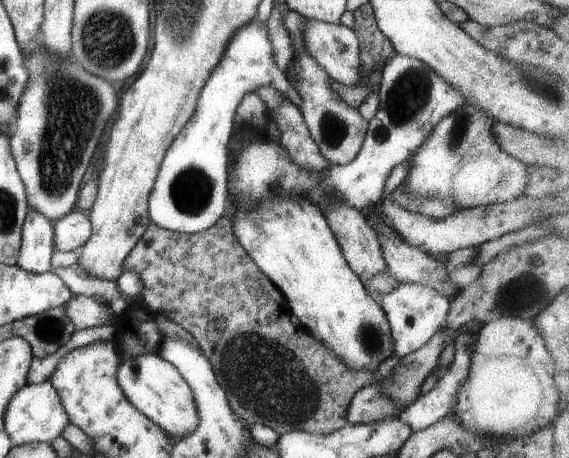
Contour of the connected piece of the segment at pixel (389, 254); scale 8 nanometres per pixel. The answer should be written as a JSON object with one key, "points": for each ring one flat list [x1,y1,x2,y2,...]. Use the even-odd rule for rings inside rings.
{"points":[[382,198,376,203,371,203,362,211,365,212,368,219,373,223,373,231,375,231,378,243,379,252,385,263,385,270,388,272,399,284,400,283,417,283,418,285,425,285,433,287,443,294,448,300,452,300,458,293,457,287,452,287,446,280,448,269,442,262,434,260,432,256,422,252,418,248,407,244,395,231,394,228,385,221,381,210]]}

